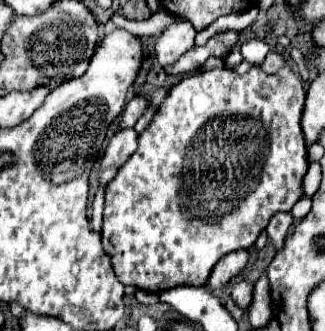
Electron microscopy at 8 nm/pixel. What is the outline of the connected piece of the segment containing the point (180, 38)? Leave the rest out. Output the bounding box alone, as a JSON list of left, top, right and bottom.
[155,21,195,65]

